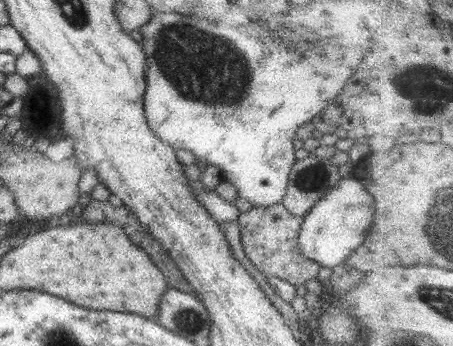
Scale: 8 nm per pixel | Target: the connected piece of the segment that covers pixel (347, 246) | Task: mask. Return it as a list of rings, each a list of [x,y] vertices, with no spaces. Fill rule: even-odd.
[[[341,178],[327,193],[318,199],[311,209],[302,218],[302,224],[298,233],[298,246],[301,255],[315,261],[317,265],[335,270],[344,266],[347,255],[365,239],[373,219],[373,200],[371,195],[363,189],[362,183],[351,178]]]

